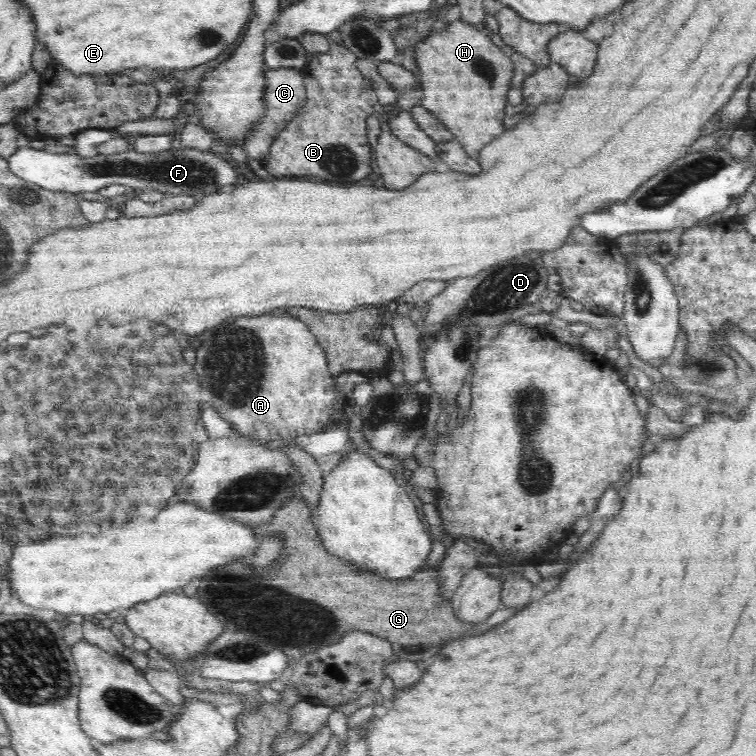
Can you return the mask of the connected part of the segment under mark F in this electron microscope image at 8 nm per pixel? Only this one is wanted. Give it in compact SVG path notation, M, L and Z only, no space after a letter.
M19 147L6 155L9 169L20 178L54 192L80 195L83 192L97 192L109 184L120 184L137 193L150 190L169 195L190 195L197 192L204 195L218 193L227 184L234 184L239 176L236 168L220 155L202 152L186 147L170 149L159 153L138 153L132 147L125 152L93 157L82 157L78 153L52 153L45 149Z

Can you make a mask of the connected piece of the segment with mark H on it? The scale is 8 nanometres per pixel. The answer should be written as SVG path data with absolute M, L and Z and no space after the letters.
M463 20L414 42L409 52L420 72L420 106L436 115L464 150L477 158L487 144L505 131L504 108L514 76L510 56L492 43L482 27Z

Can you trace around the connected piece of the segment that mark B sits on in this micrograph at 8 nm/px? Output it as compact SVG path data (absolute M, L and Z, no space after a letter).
M330 42L330 50L319 53L315 51L311 60L301 68L306 87L306 104L294 116L290 126L278 134L270 144L269 153L262 160L261 166L268 171L270 178L283 176L316 176L322 181L348 185L363 182L372 172L373 149L366 138L366 118L377 114L372 107L376 104L377 94L356 66L357 56L337 43Z

